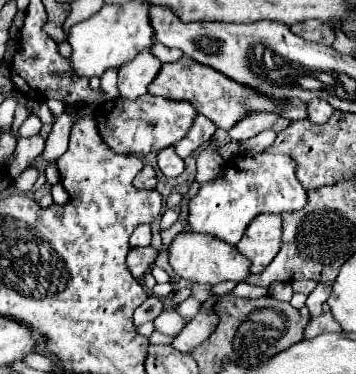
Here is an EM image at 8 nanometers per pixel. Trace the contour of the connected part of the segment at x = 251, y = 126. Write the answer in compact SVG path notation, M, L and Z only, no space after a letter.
M250 113L248 117L242 117L234 129L228 131L228 135L234 139L234 141L246 141L254 135L258 135L260 131L264 129L272 129L272 131L282 131L290 125L288 119L276 115L276 113Z

